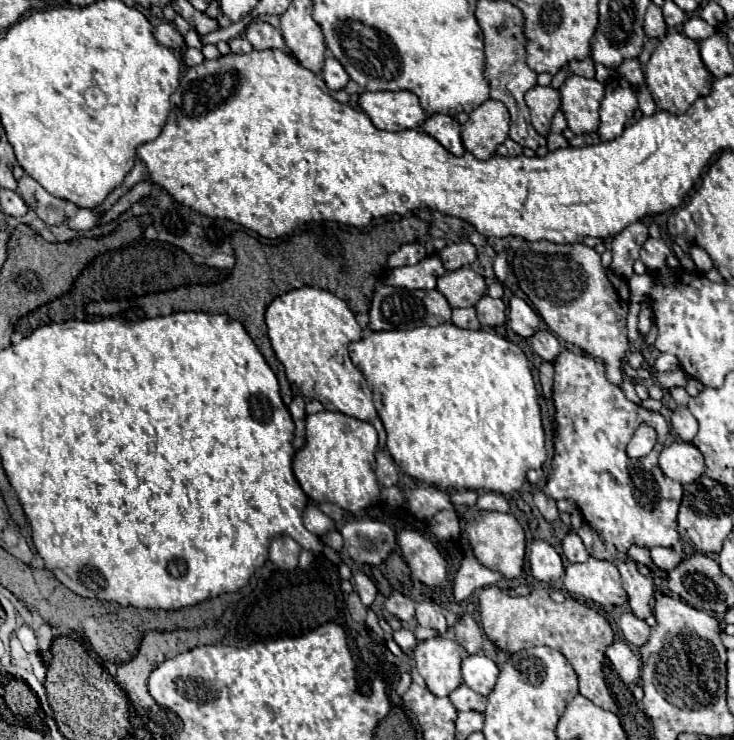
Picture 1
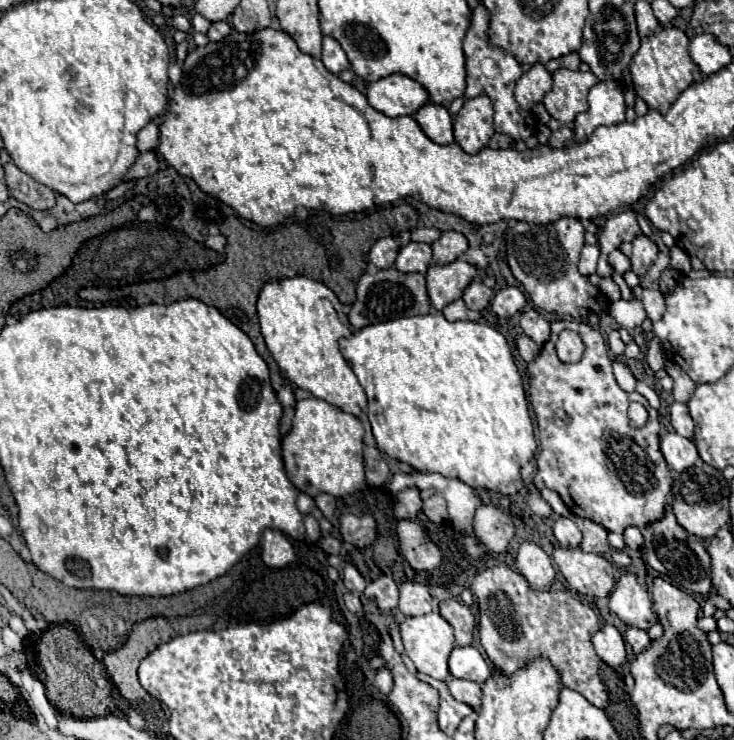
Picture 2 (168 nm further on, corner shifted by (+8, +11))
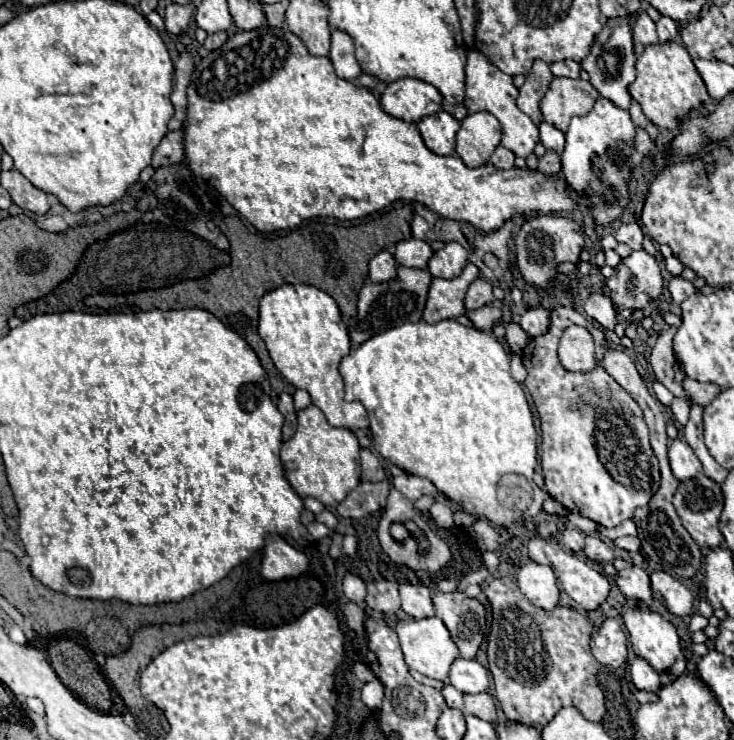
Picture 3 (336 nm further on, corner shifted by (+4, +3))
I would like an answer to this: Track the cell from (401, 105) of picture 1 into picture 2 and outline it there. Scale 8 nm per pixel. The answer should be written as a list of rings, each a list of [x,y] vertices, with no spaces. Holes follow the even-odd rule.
[[[390,74],[372,82],[366,90],[368,102],[386,116],[412,116],[428,102],[428,92],[406,74]]]

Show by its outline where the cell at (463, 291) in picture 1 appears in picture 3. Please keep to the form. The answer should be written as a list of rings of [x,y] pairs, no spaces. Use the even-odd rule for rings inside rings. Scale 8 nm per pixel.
[[[468,262],[460,276],[456,278],[432,278],[428,302],[424,308],[424,322],[440,322],[446,318],[458,318],[466,312],[464,296],[468,286],[480,276],[478,268]]]

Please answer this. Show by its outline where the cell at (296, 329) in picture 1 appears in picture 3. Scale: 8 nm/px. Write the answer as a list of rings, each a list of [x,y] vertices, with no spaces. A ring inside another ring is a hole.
[[[284,284],[264,294],[260,300],[258,334],[278,372],[292,386],[306,390],[312,396],[312,404],[326,414],[332,426],[348,430],[368,428],[366,408],[360,402],[344,402],[344,380],[338,364],[350,352],[350,336],[332,296],[308,284]]]

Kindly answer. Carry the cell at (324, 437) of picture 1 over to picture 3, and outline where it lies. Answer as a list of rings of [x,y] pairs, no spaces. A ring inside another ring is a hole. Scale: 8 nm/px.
[[[310,404],[298,412],[296,434],[280,452],[290,486],[302,496],[312,496],[324,506],[336,508],[360,484],[360,444],[352,430],[330,426],[324,412]]]

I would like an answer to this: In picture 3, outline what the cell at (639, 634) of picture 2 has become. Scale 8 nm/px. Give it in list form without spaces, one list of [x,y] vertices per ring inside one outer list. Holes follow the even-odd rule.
[[[636,656],[632,660],[630,674],[632,674],[632,682],[640,690],[656,692],[660,688],[660,672],[654,672],[654,668],[650,668],[650,664],[646,664],[646,660],[642,660],[642,656]]]

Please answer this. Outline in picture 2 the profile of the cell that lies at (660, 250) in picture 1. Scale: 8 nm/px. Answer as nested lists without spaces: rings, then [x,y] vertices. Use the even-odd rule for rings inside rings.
[[[638,234],[634,240],[632,240],[632,256],[630,256],[630,262],[632,262],[632,272],[642,278],[648,268],[654,264],[656,260],[656,254],[658,254],[658,248],[656,244],[646,238],[644,234]]]

